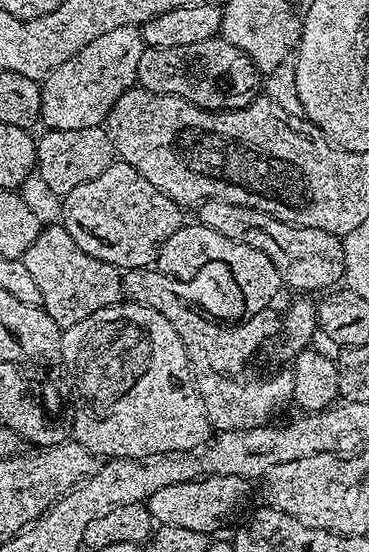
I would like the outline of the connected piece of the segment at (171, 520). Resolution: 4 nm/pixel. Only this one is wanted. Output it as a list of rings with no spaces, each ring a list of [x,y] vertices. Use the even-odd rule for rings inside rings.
[[[234,473],[208,474],[191,481],[180,481],[163,487],[151,497],[147,502],[150,518],[160,526],[184,527],[207,534],[218,532],[248,495],[248,484],[246,478]]]

